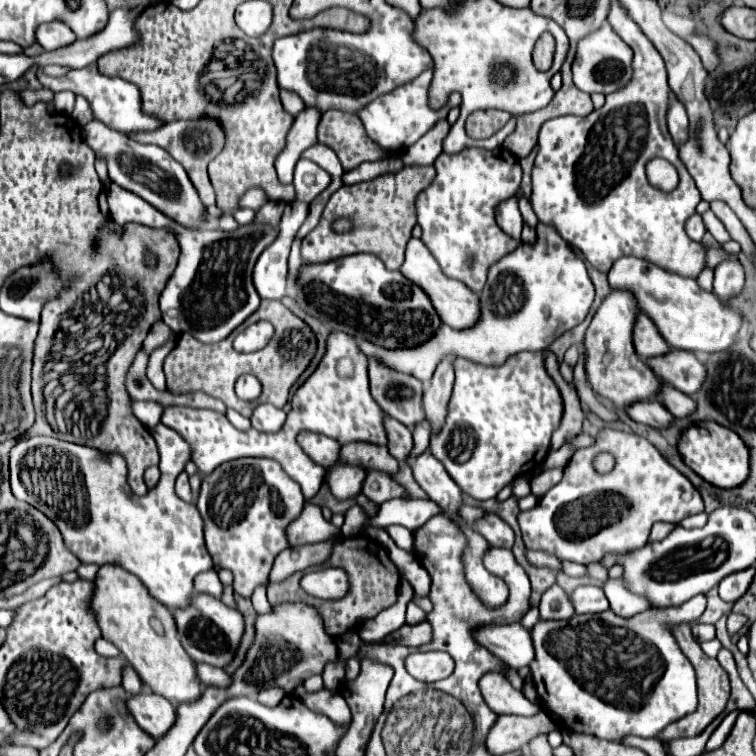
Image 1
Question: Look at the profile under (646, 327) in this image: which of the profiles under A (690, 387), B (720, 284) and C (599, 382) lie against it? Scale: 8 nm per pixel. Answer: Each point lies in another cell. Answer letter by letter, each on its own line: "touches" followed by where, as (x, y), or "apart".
A: touches (658, 355)
B: apart
C: touches (632, 339)

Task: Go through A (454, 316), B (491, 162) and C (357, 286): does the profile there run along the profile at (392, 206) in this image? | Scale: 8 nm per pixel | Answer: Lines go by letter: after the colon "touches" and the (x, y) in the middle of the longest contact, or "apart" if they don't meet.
A: touches (404, 253)
B: touches (422, 191)
C: touches (355, 253)

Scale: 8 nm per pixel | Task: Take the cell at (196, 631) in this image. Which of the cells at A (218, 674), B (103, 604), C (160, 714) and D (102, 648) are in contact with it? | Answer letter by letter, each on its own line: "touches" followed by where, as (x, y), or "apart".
A: touches (210, 664)
B: touches (179, 639)
C: apart
D: apart

